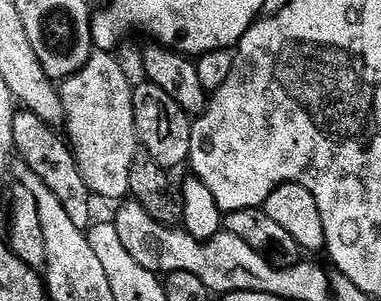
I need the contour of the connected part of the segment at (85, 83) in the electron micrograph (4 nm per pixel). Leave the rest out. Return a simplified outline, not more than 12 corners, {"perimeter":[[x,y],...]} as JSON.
{"perimeter":[[109,51],[60,82],[94,198],[130,196],[134,82]]}

